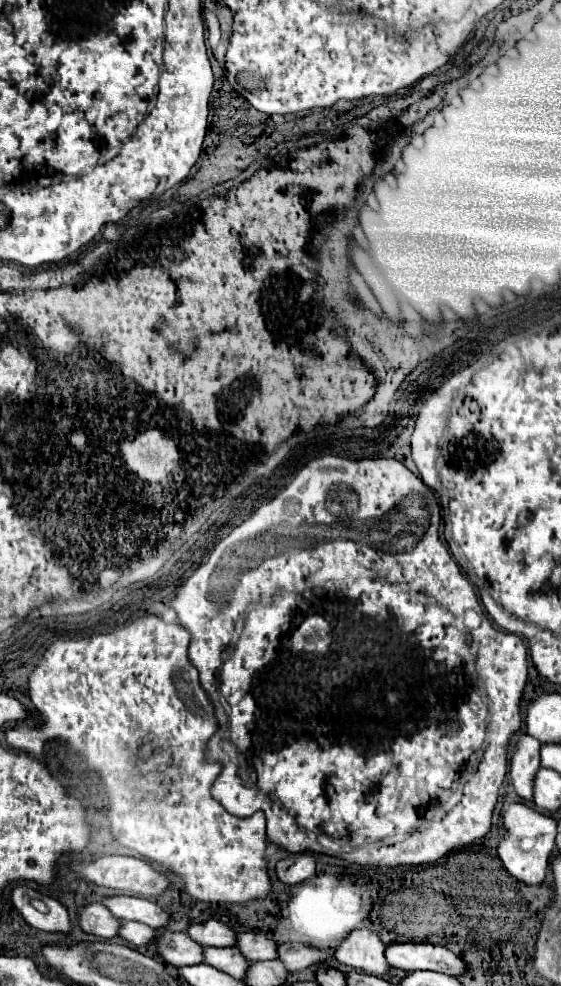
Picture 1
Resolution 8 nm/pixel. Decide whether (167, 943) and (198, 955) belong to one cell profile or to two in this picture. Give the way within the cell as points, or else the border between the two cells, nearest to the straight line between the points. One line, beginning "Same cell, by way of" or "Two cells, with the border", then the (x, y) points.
Same cell, by way of (169, 952), (188, 956)

